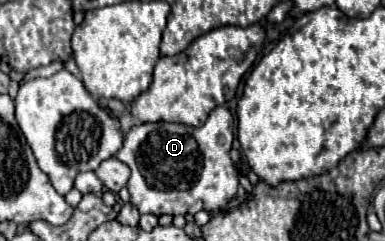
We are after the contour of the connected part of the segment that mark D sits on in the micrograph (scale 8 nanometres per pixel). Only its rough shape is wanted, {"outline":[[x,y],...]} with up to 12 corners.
{"outline":[[234,117],[132,127],[116,159],[150,215],[234,199]]}

